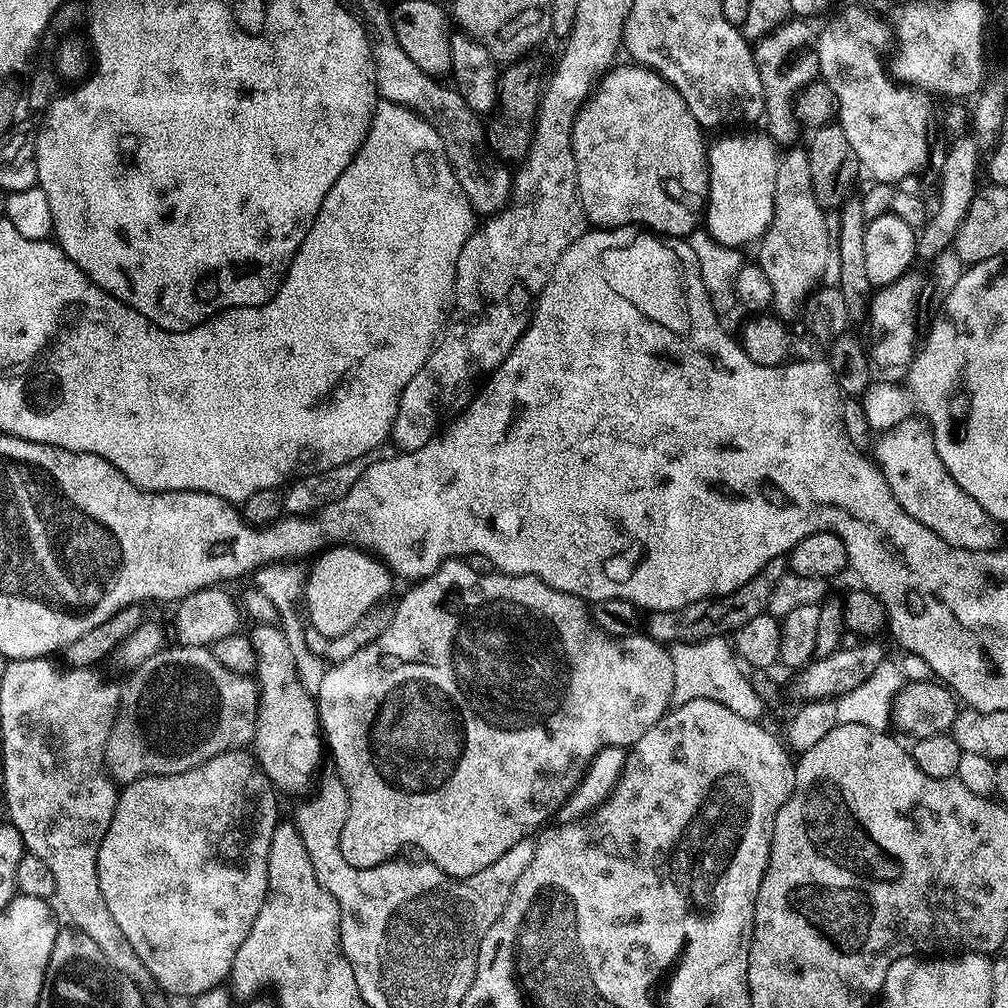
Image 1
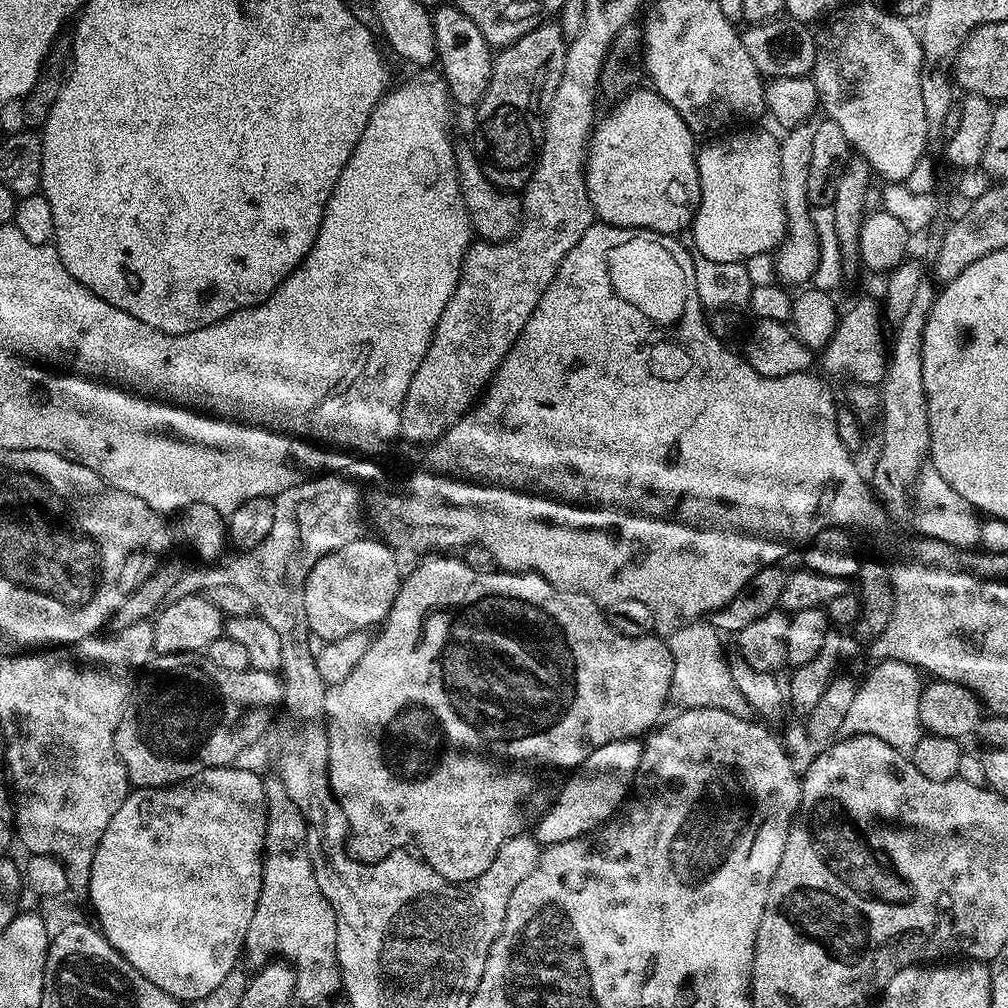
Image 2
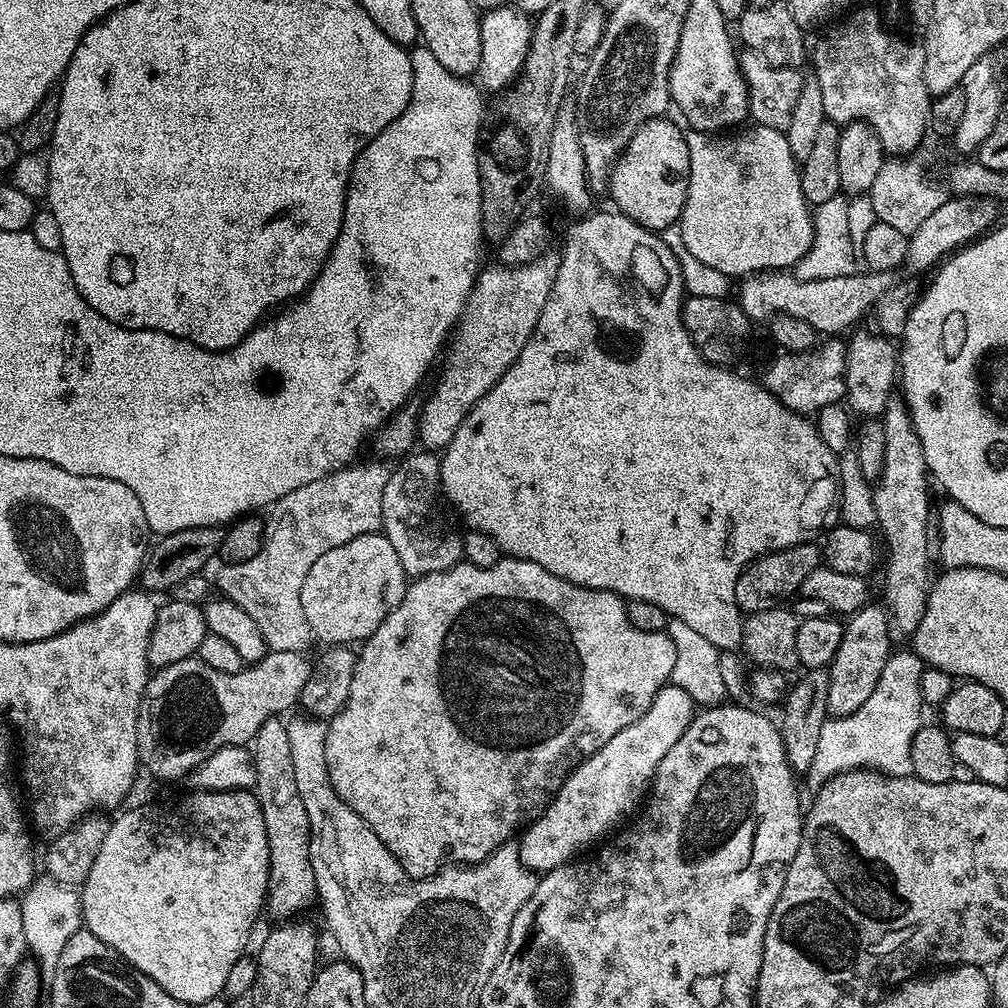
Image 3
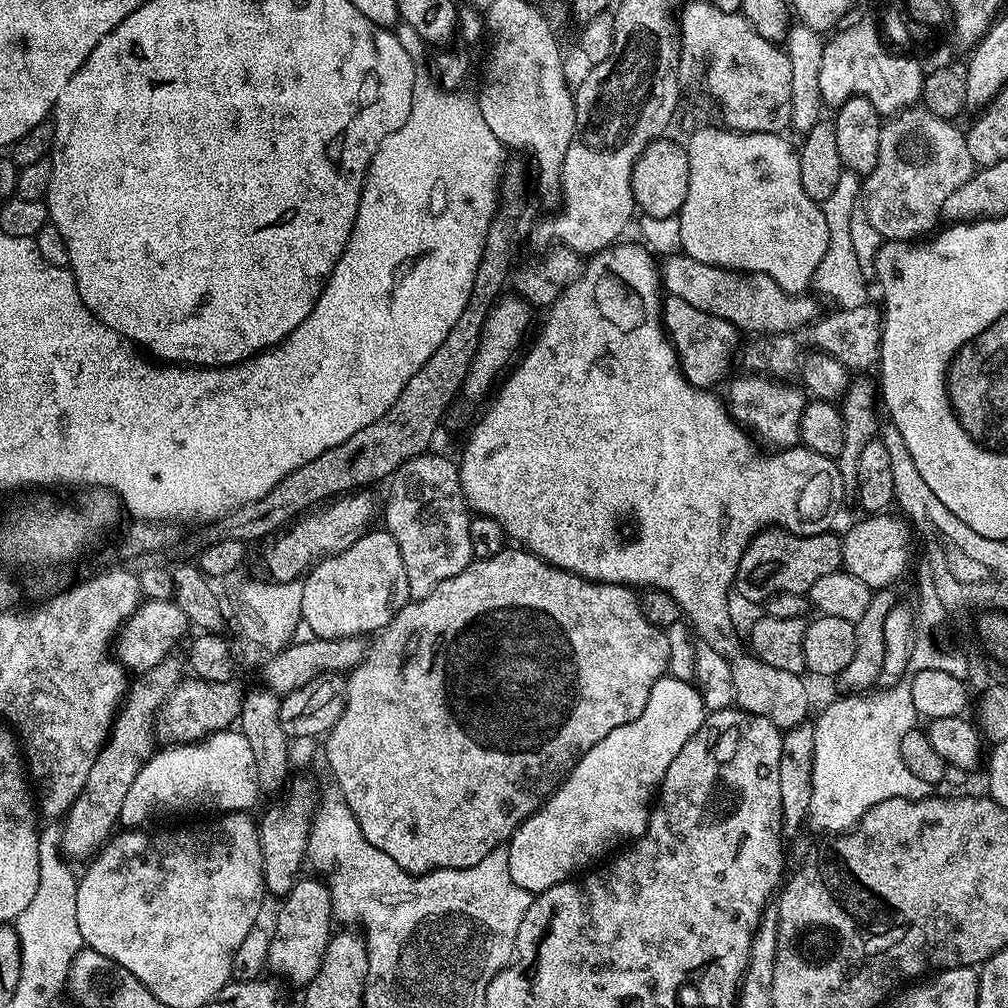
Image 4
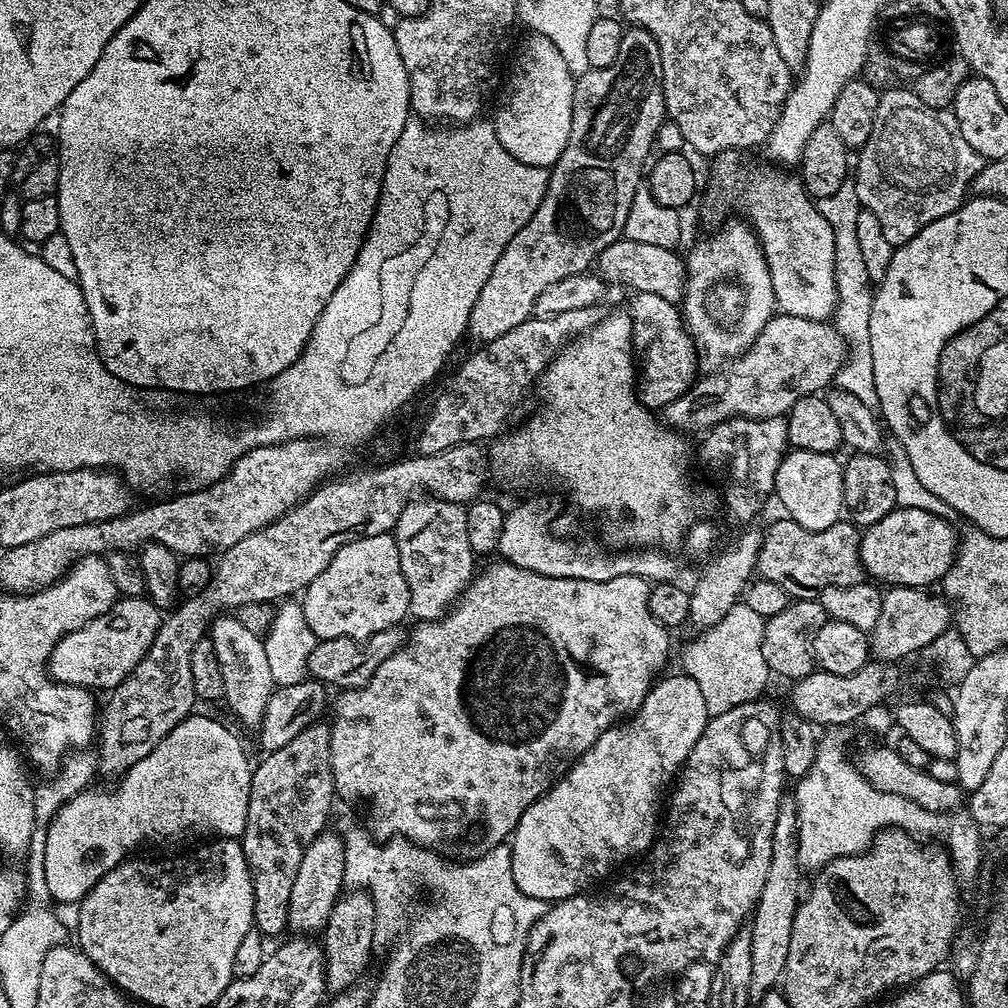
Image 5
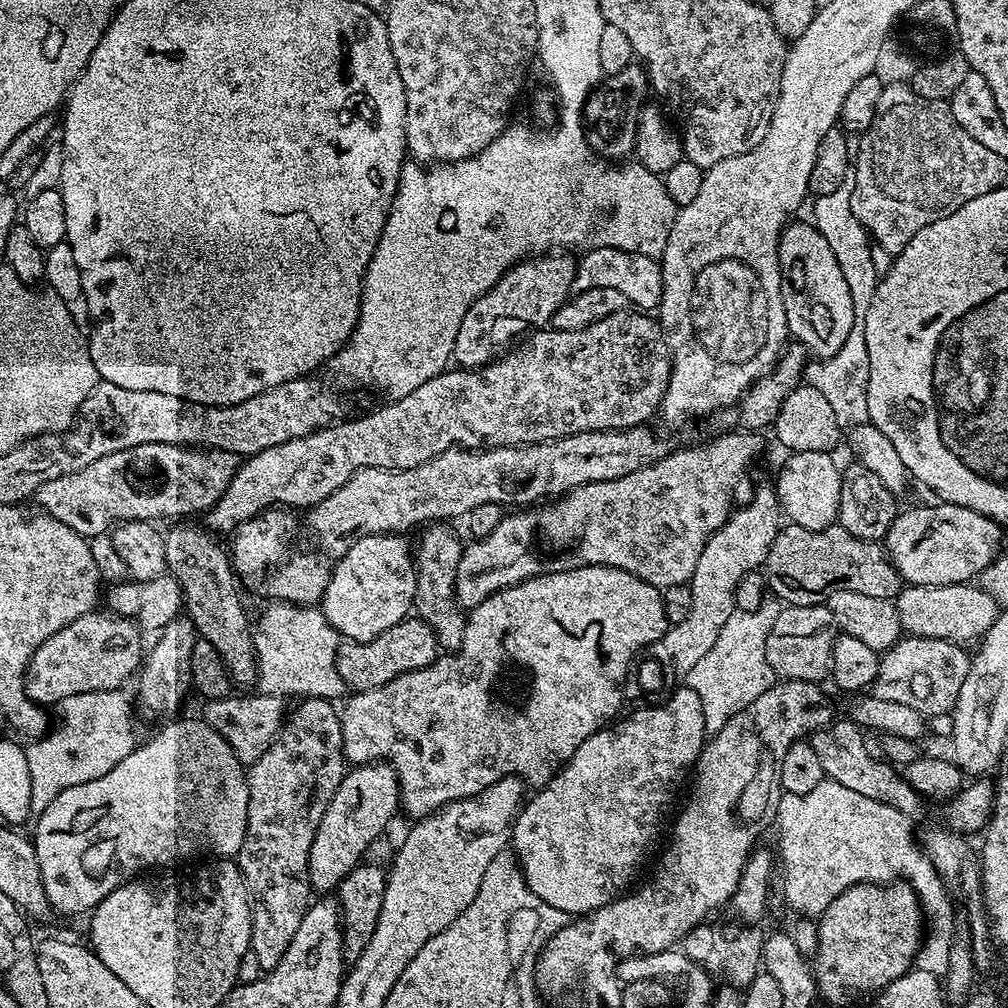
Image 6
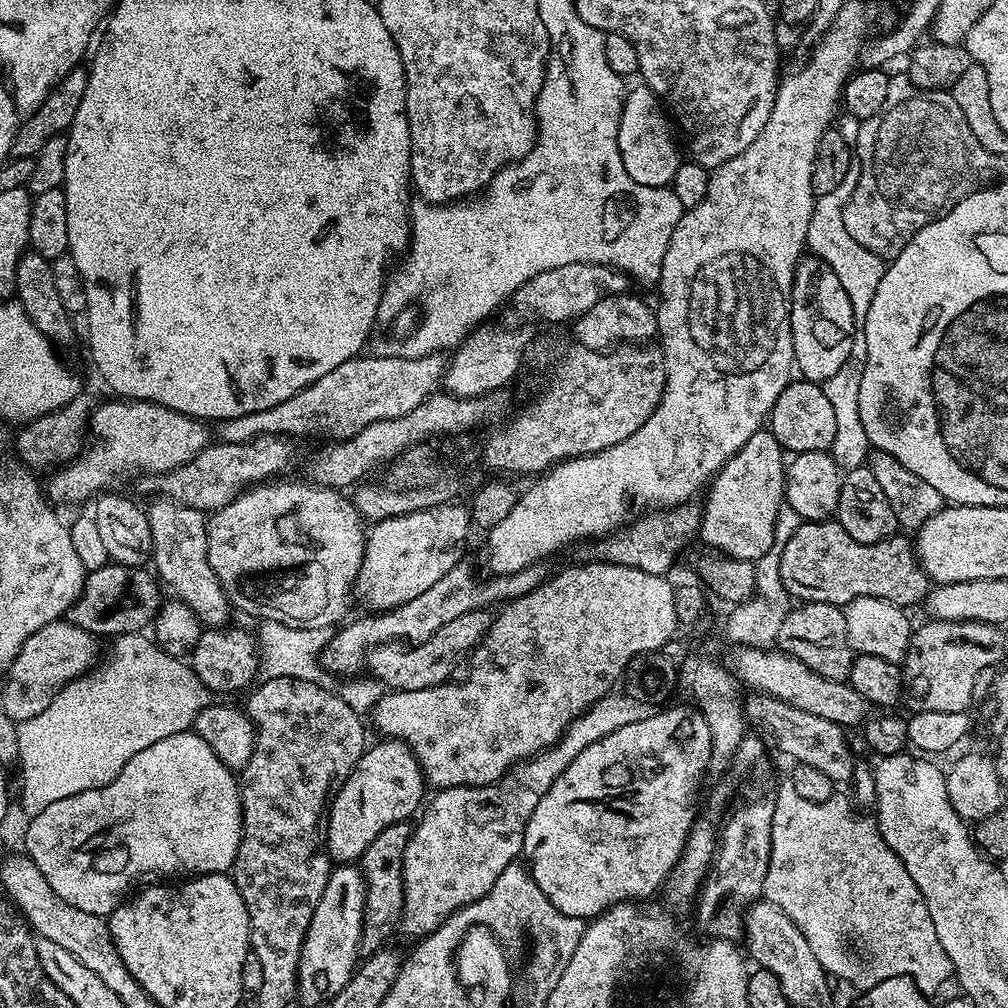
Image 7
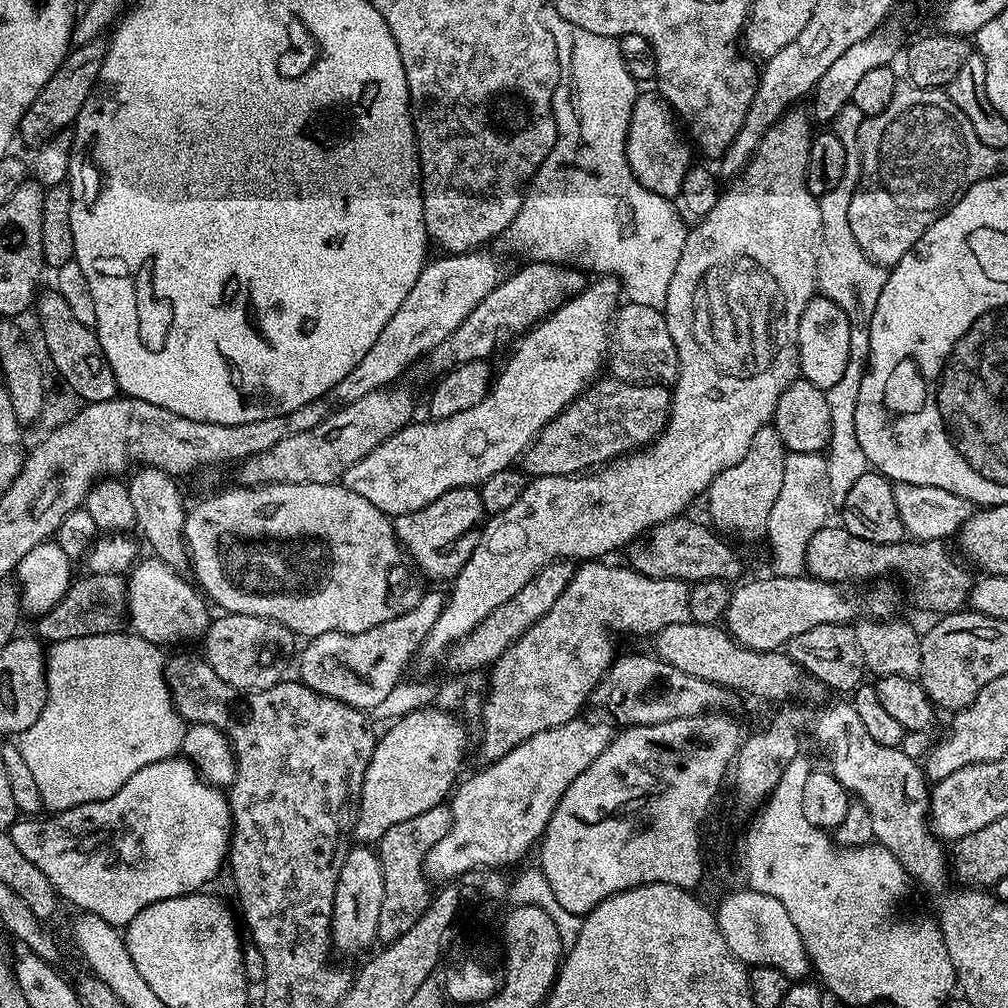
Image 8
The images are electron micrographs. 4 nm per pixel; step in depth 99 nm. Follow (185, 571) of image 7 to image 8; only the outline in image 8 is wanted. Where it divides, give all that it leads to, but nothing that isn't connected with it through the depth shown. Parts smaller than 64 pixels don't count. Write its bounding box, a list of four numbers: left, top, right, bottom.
[126,466,188,570]

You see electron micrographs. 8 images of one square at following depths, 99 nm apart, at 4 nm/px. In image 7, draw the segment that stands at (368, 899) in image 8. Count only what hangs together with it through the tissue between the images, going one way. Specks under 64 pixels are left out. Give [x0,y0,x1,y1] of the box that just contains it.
[296,864,365,1005]

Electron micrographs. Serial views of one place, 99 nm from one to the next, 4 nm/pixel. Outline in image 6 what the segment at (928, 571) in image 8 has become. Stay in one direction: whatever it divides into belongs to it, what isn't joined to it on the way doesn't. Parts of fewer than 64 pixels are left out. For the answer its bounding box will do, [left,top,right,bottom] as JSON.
[763,522,902,606]

